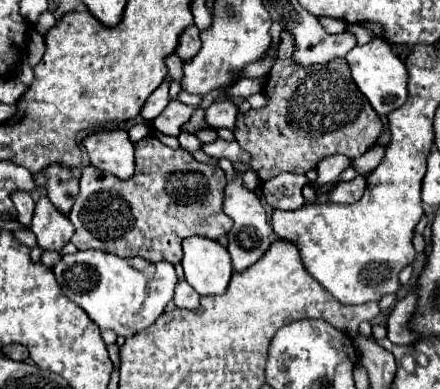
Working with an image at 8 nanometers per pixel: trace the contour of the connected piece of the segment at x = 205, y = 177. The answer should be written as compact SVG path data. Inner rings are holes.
M144 138L136 144L136 174L130 180L120 180L94 166L82 168L80 192L70 210L70 220L76 228L72 242L78 250L102 250L120 258L142 256L150 262L166 260L170 264L182 262L182 240L188 236L206 236L220 240L232 228L232 218L222 210L222 194L226 186L226 174L218 166L196 162L184 150L172 150L158 138Z

